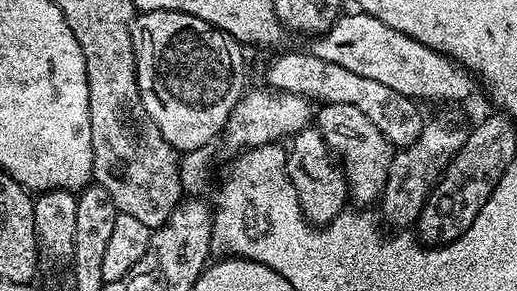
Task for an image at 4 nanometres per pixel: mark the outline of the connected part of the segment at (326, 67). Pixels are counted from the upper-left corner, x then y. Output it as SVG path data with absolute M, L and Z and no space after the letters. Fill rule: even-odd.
M312 50L285 51L277 55L269 63L269 69L265 73L269 78L268 86L276 91L295 93L318 104L334 103L335 105L355 105L383 137L400 149L411 145L423 126L421 111L416 102L408 99L403 93L395 93L388 85L380 81L371 81L371 77L359 77L359 73L351 73L351 69L343 69L343 65L334 65L331 61L323 61L315 57Z

